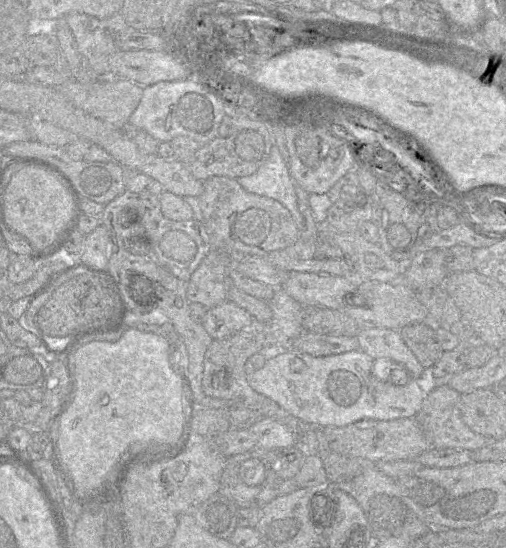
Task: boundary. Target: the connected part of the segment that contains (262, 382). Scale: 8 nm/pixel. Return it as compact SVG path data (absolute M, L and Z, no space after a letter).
M295 350L271 352L264 366L248 382L293 417L316 426L344 427L365 420L414 418L422 407L427 382L407 378L404 385L391 381L391 367L376 373L376 361L360 350L314 357Z

